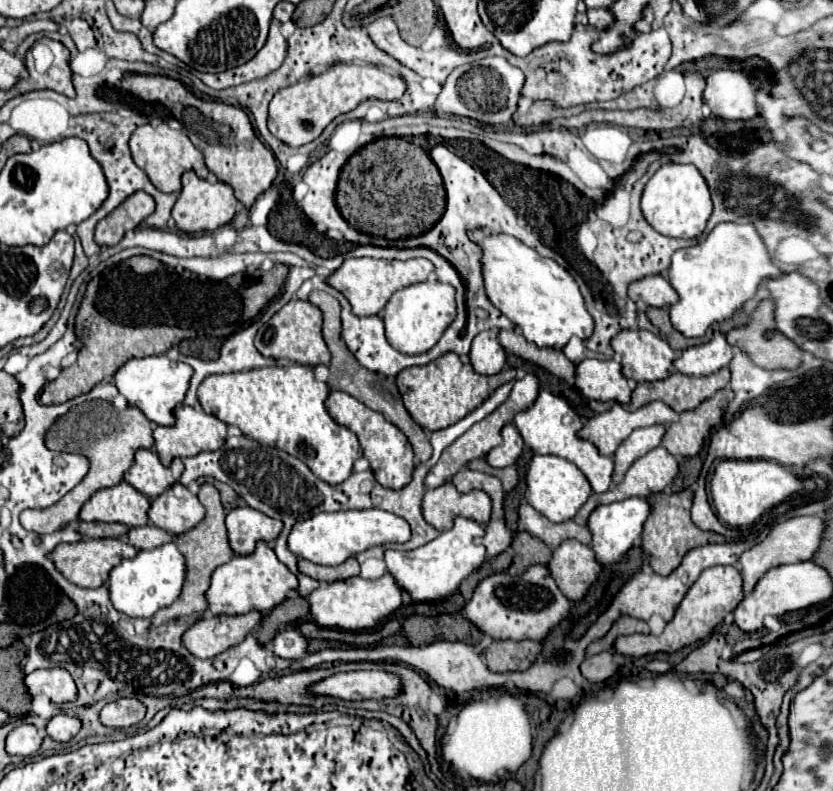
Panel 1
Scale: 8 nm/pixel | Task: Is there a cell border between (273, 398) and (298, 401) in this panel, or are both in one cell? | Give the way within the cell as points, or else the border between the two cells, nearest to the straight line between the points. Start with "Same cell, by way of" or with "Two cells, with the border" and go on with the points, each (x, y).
Same cell, by way of (285, 401)

